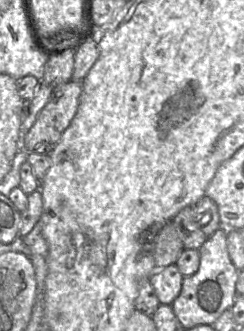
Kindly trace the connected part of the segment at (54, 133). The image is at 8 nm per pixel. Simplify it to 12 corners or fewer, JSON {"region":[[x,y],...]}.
{"region":[[82,82],[56,86],[21,148],[57,144],[77,113]]}

